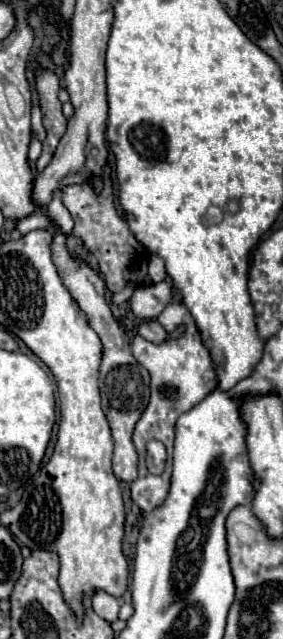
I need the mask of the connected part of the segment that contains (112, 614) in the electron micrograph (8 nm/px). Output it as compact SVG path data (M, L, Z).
M98 591L92 599L92 609L96 615L100 615L102 619L106 619L108 623L114 623L118 619L118 609L120 609L120 603L108 595L108 593L102 593Z

